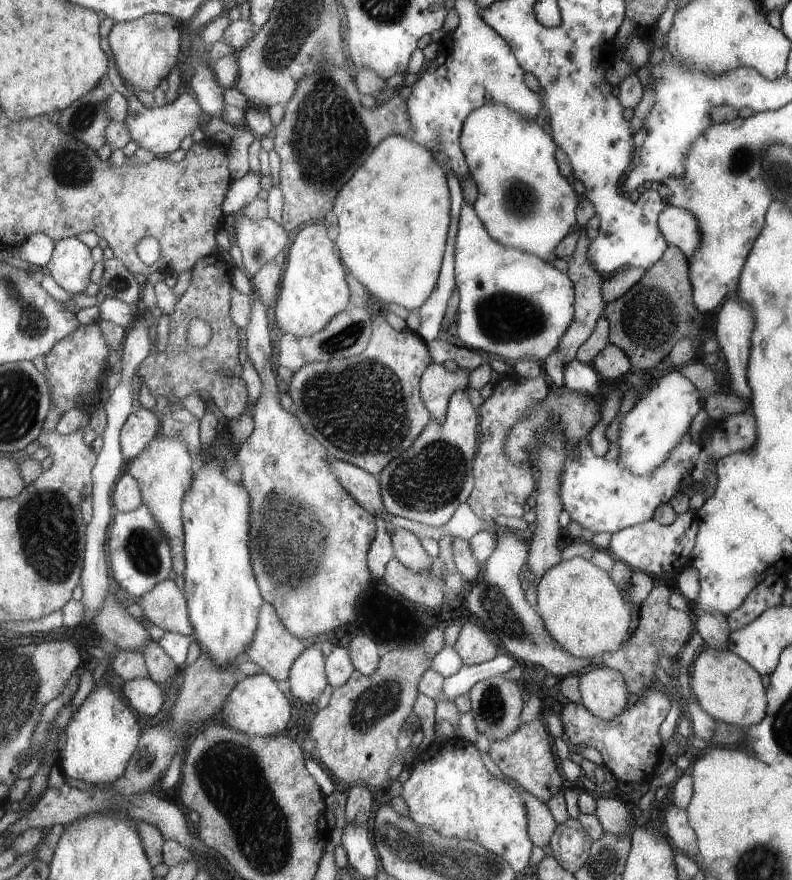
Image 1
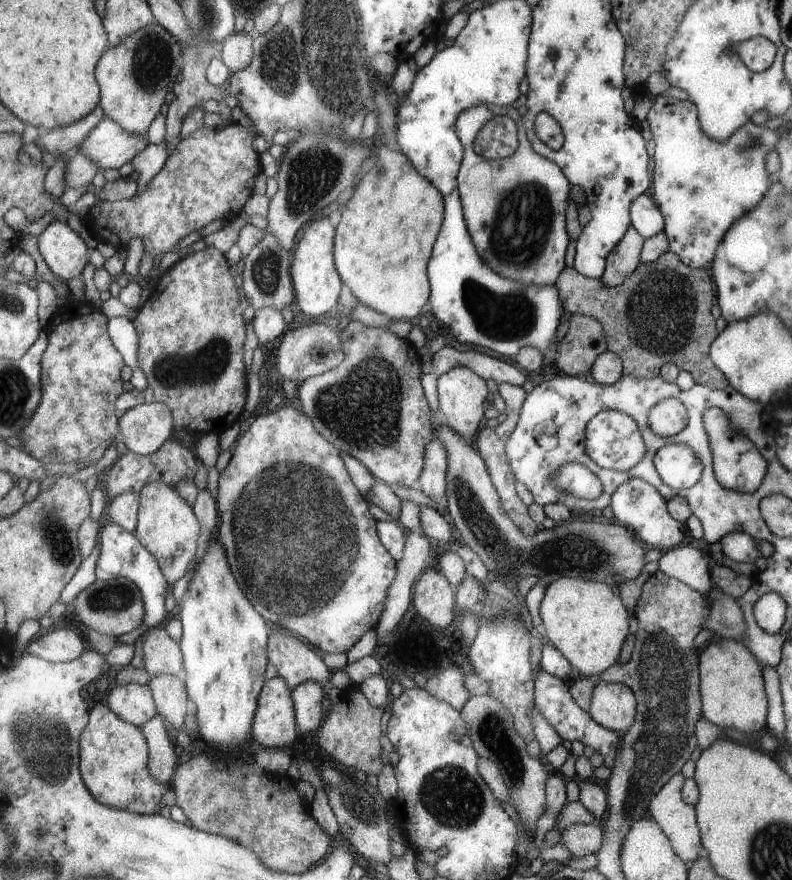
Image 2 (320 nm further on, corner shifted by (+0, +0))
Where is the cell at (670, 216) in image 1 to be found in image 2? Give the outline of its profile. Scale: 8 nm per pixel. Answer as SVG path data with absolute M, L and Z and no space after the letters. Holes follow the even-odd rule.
M644 193L630 204L630 224L645 240L662 231L664 218L655 200Z

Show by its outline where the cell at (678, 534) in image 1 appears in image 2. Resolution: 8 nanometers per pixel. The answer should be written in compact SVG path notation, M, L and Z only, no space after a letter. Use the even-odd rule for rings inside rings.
M637 477L624 480L610 496L614 520L631 527L631 530L634 530L634 533L637 533L638 537L647 543L647 546L657 547L661 550L677 546L688 531L685 523L680 523L671 516L666 509L666 501L651 483Z

